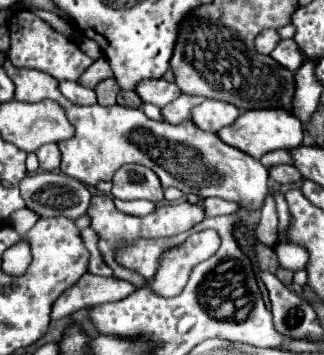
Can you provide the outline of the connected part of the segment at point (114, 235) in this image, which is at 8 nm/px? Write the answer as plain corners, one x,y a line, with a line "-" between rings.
94,196
92,202
90,202
90,208
88,208
88,216
92,218
92,228
98,232
100,236
100,250
102,250
102,256
106,260
106,264
114,270
114,276
120,278
120,280
128,280
132,276
138,276
142,278
138,272
132,272
124,266
120,266
116,262
116,250
120,244
132,244
140,238
170,238
170,236
176,236
176,234
182,234
186,230
190,230
192,226
196,226
198,222
204,220
204,210
200,206
194,206
194,204
188,204
188,202
180,202
180,204
164,204
164,206
156,206
156,210
148,216
130,216
130,214
124,214
120,212
116,206
114,206
114,200
110,196

